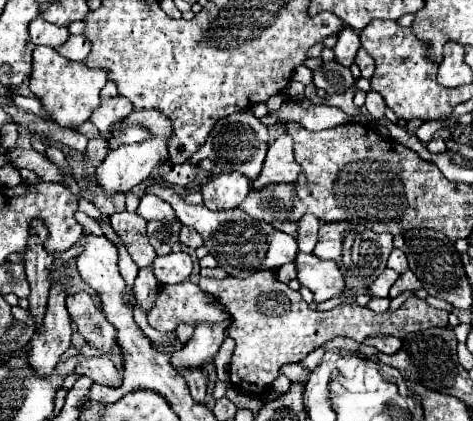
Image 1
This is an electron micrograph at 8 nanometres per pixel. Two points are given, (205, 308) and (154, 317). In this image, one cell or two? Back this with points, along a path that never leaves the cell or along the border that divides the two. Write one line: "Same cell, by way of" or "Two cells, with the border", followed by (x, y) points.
Same cell, by way of (184, 313), (179, 306), (164, 306)

